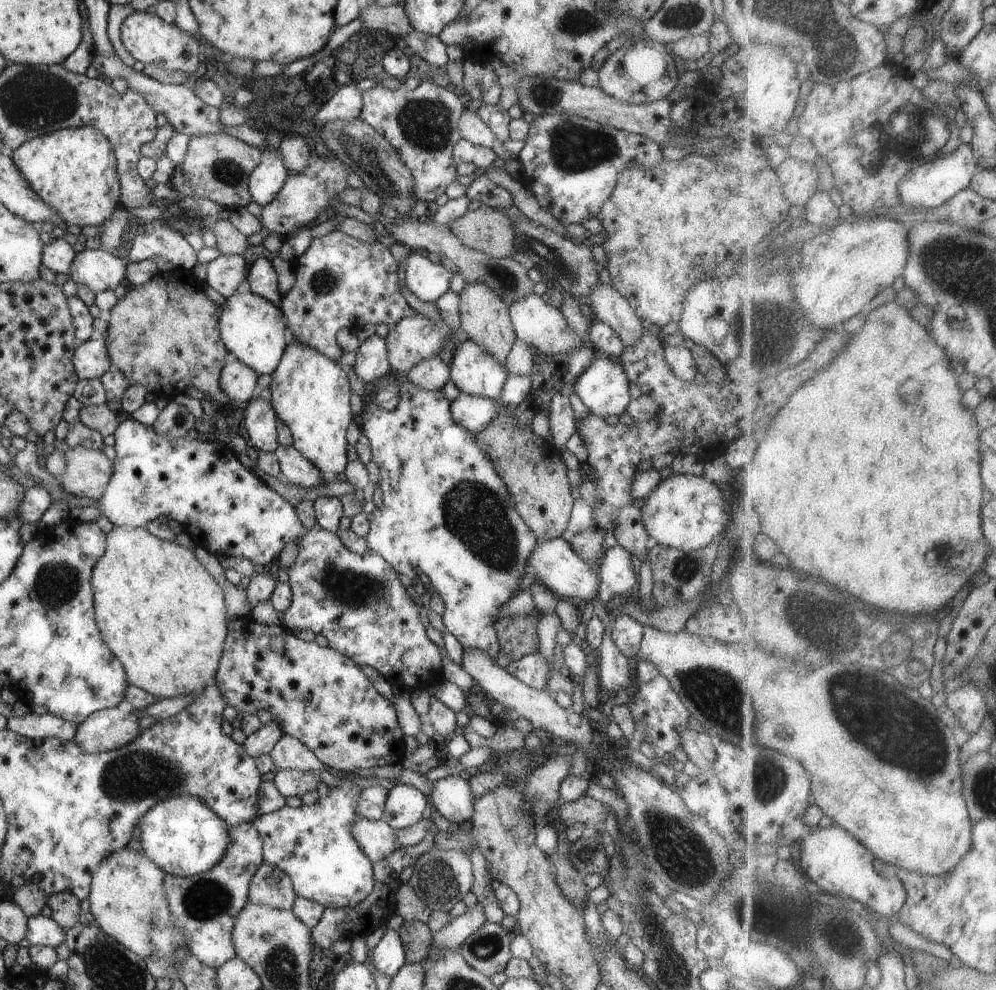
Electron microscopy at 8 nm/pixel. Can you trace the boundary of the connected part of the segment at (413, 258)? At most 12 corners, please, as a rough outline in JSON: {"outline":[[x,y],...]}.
{"outline":[[409,253],[406,286],[422,302],[436,302],[452,273],[427,254]]}

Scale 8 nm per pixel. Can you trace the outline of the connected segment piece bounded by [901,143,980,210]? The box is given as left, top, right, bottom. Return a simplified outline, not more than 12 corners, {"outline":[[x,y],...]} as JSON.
{"outline":[[975,146],[911,170],[904,205],[936,208],[971,188]]}

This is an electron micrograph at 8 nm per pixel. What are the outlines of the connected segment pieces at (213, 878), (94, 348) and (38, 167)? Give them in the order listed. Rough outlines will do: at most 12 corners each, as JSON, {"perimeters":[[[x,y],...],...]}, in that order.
{"perimeters":[[[252,822],[227,828],[213,867],[166,873],[174,926],[202,965],[236,957],[231,932],[264,863]],[[105,338],[77,345],[79,379],[100,378],[112,363]],[[95,128],[34,137],[10,156],[72,230],[120,206],[111,142]]]}

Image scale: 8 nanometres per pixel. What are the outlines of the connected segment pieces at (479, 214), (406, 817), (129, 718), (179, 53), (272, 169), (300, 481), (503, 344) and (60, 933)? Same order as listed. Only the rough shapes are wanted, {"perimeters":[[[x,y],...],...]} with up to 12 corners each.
{"perimeters":[[[481,206],[449,229],[467,247],[512,257],[515,221]],[[419,787],[388,791],[382,818],[396,831],[428,813]],[[118,707],[92,713],[73,741],[88,754],[118,750],[144,729]],[[134,11],[123,46],[140,64],[197,77],[203,46],[158,15]],[[281,154],[263,158],[249,176],[251,201],[276,198],[289,170]],[[290,445],[275,455],[281,478],[302,488],[329,482]],[[489,286],[459,294],[460,332],[505,368],[517,341],[509,306]],[[52,917],[27,920],[26,945],[55,949],[64,930]]]}

